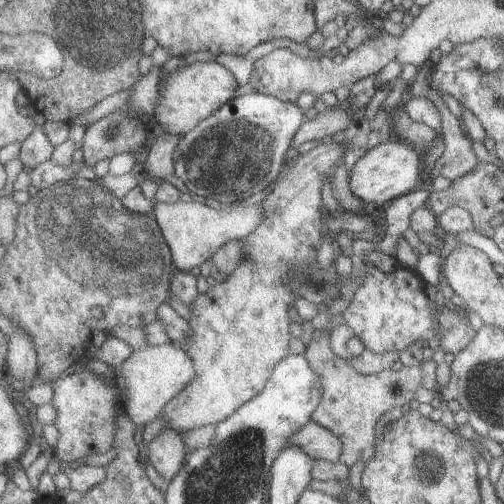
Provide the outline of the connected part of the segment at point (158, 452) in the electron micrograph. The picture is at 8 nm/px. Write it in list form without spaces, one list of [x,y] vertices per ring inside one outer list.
[[[170,428],[163,429],[149,446],[149,460],[168,482],[179,476],[187,465],[190,448],[183,436]]]

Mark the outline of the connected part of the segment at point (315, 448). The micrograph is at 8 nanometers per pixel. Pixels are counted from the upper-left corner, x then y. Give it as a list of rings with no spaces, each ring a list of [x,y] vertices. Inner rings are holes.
[[[310,420],[302,430],[293,434],[289,444],[292,447],[300,447],[316,460],[334,462],[341,460],[345,449],[344,441],[340,436],[314,420]]]

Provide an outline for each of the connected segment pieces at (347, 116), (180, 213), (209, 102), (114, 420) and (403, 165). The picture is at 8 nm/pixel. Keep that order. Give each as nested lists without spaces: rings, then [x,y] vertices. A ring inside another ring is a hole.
[[[338,106],[326,109],[311,120],[307,119],[302,129],[296,134],[292,147],[298,149],[310,140],[322,141],[326,136],[336,136],[338,133],[350,128],[355,116],[352,109]]]
[[[186,198],[177,203],[157,203],[155,209],[159,225],[173,252],[173,261],[180,271],[192,272],[213,258],[230,241],[244,240],[263,224],[265,206],[255,204],[246,206],[245,202],[222,204],[220,209]]]
[[[217,60],[212,62],[195,61],[191,65],[172,72],[161,93],[155,110],[155,118],[168,133],[182,136],[191,132],[205,118],[222,109],[227,102],[238,97],[241,84],[236,75]]]
[[[120,366],[114,369],[115,376],[108,378],[92,370],[84,368],[81,372],[64,376],[52,382],[54,398],[52,403],[57,409],[57,419],[54,425],[59,430],[59,439],[54,448],[54,454],[62,462],[76,462],[80,458],[92,454],[106,454],[115,446],[118,437],[119,412],[127,413],[127,404],[124,398],[125,378]]]
[[[395,137],[390,142],[379,144],[363,156],[355,164],[348,181],[353,194],[364,202],[386,205],[425,185],[425,177],[420,150],[408,140]]]

